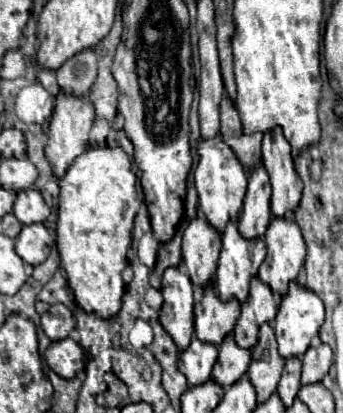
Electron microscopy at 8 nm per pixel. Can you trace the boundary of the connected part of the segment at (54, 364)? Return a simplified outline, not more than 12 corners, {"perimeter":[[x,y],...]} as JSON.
{"perimeter":[[73,339],[51,343],[47,365],[63,379],[85,369],[85,351]]}

